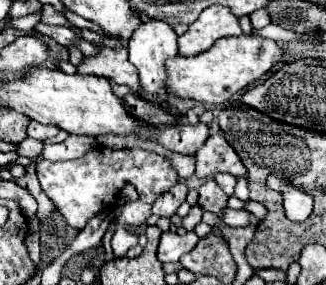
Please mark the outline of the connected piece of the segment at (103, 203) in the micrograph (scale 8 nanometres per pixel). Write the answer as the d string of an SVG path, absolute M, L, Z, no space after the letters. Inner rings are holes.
M93 149L93 151L87 151L81 159L73 159L73 161L57 161L57 163L51 163L51 161L45 161L45 159L39 159L37 161L37 177L39 177L39 183L45 191L45 195L53 201L53 205L57 207L57 211L63 215L63 219L75 227L75 229L83 229L85 223L97 215L97 213L103 213L105 209L109 209L113 205L113 199L117 197L117 193L123 189L125 183L133 183L141 201L145 203L153 203L157 199L159 193L167 191L171 185L175 185L177 181L177 171L169 165L169 161L153 151L143 151L143 149Z

